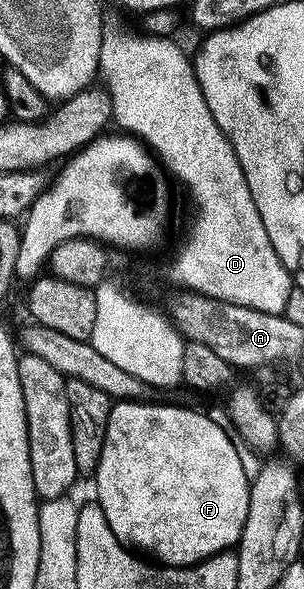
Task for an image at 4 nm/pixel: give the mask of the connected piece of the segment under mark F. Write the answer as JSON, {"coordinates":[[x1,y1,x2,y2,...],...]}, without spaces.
{"coordinates":[[138,400,135,402,118,401,114,405,111,412,111,420,107,424,103,456,95,475,95,481,97,481,97,495,95,495,95,498,107,516,107,524,111,524,111,532,115,532,117,539,126,548,134,552,140,552,142,555,150,554,150,556,145,556,156,560,166,568,183,570,186,566,198,566,201,562,214,558,216,554,223,554,240,547,241,537,247,528,251,476,243,468,241,450,239,446,236,446,229,439,230,431,228,429,225,431,219,423,212,422,207,415,200,414,197,410,184,410,181,406,152,406,151,403,152,401,149,400]]}

